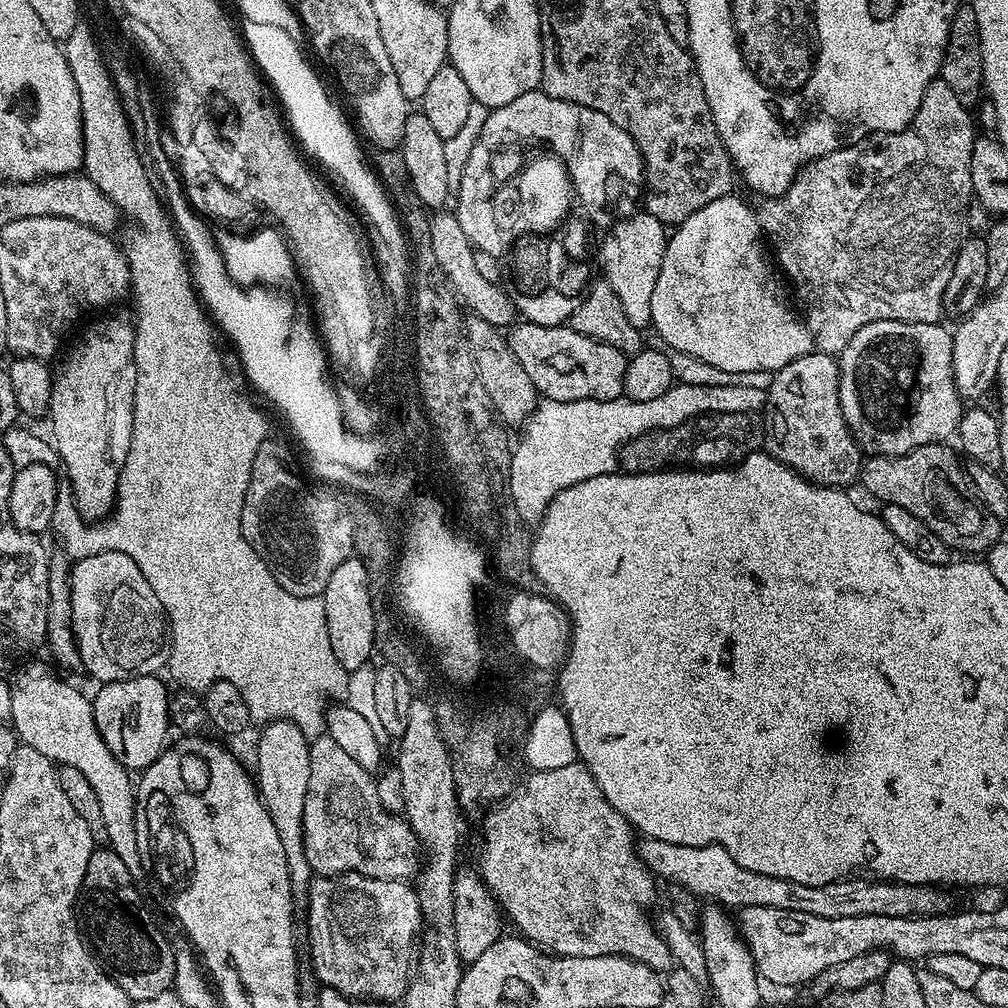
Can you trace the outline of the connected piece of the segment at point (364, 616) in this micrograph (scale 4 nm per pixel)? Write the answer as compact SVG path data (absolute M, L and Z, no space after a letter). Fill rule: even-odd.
M349 558L330 574L330 582L326 582L326 590L322 597L324 609L326 610L326 630L330 634L330 650L334 650L334 658L349 673L358 670L363 664L369 663L373 659L375 649L375 624L378 621L378 615L372 609L372 592L368 589L369 566L363 565L357 558Z

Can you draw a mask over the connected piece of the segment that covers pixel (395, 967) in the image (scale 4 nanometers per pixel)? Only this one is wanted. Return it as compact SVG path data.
M346 872L342 876L322 876L313 879L308 885L307 900L308 952L312 955L311 971L315 979L324 988L334 988L341 994L365 992L374 1000L403 1001L414 972L412 943L419 932L421 935L422 925L425 923L416 890L398 880L380 880L377 876Z

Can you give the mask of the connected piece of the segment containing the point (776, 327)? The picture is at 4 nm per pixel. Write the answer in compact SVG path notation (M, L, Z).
M736 194L718 198L710 202L710 206L702 206L698 214L690 214L690 218L683 220L671 233L662 258L662 270L658 270L658 282L654 282L651 323L669 344L669 349L693 355L721 370L772 373L794 362L794 358L802 358L813 351L812 333L798 312L796 317L791 302L784 300L780 293L777 269L769 253L768 256L764 253L760 240L762 229L753 205L751 208Z

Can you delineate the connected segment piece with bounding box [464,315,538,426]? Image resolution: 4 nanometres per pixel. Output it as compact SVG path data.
M469 315L464 320L464 324L473 358L476 360L478 376L482 378L482 384L486 386L493 410L505 425L526 425L533 412L536 411L538 393L534 382L530 382L526 370L522 370L522 362L518 362L518 358L514 358L501 329L495 328L490 322L474 315Z

